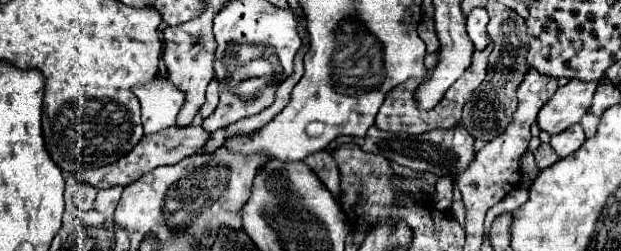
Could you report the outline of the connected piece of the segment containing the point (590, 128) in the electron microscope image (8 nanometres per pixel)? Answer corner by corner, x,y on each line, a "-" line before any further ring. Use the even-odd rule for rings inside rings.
586,114
584,118
582,118
582,128
584,128
584,132
586,132
586,136
590,138
590,136
594,136
596,134
596,128
598,128
598,116
594,116
594,114

